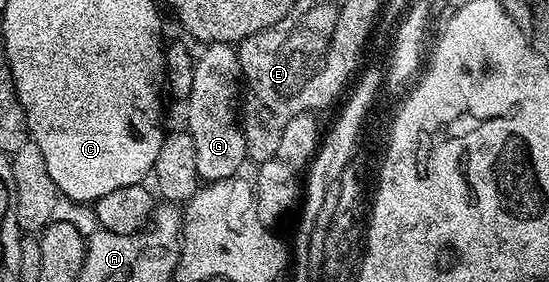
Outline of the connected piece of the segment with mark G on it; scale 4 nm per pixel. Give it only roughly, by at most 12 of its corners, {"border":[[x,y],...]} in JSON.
{"border":[[237,49],[196,56],[187,100],[195,165],[214,183],[246,166]]}

